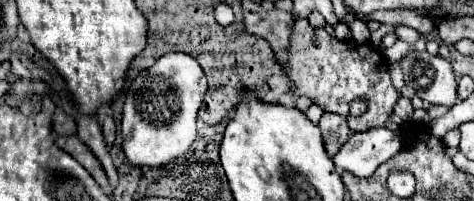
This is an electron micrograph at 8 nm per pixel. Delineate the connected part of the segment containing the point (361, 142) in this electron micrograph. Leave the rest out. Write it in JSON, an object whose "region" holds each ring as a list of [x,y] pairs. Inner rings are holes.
{"region":[[[378,127],[364,133],[352,133],[350,141],[334,155],[334,165],[340,171],[348,171],[356,177],[370,177],[382,163],[394,157],[401,148],[400,131]]]}

